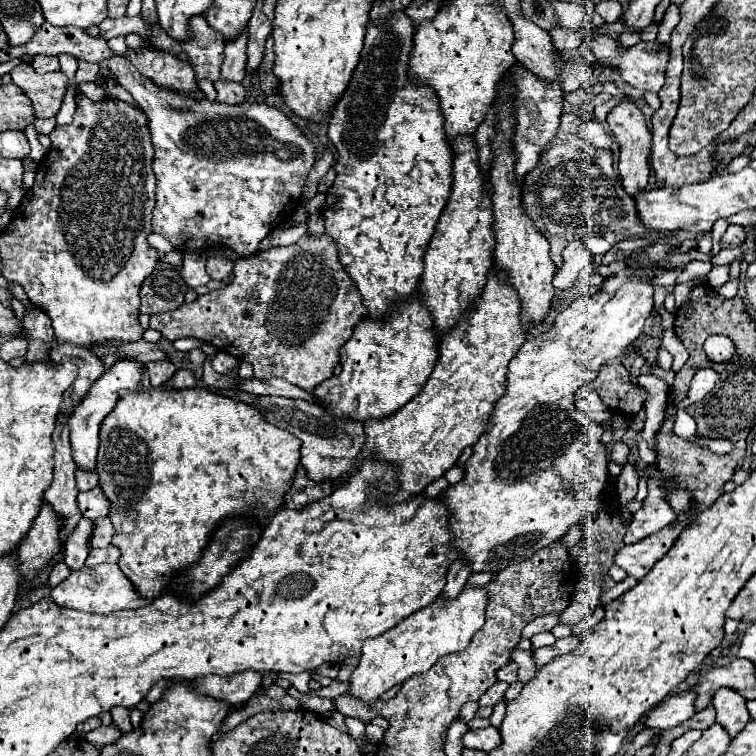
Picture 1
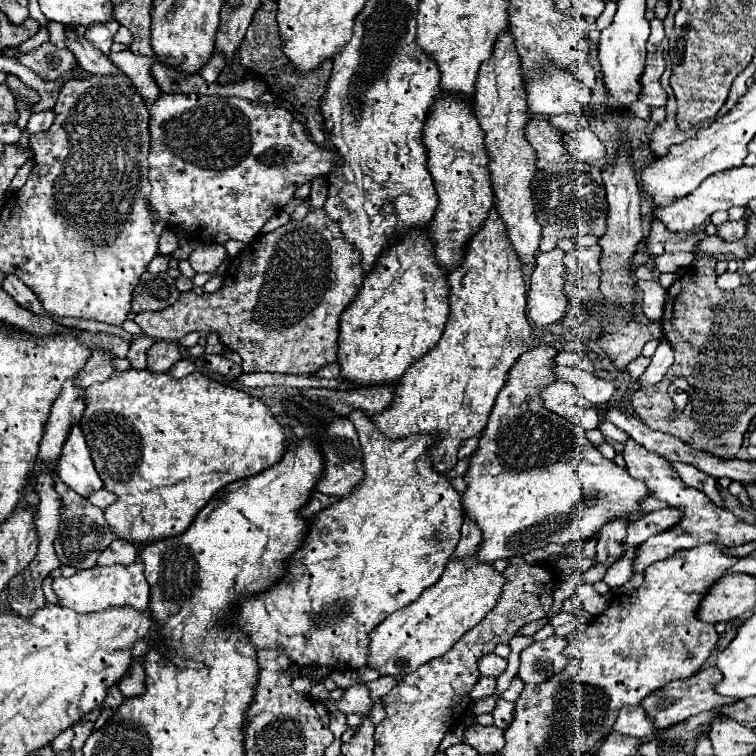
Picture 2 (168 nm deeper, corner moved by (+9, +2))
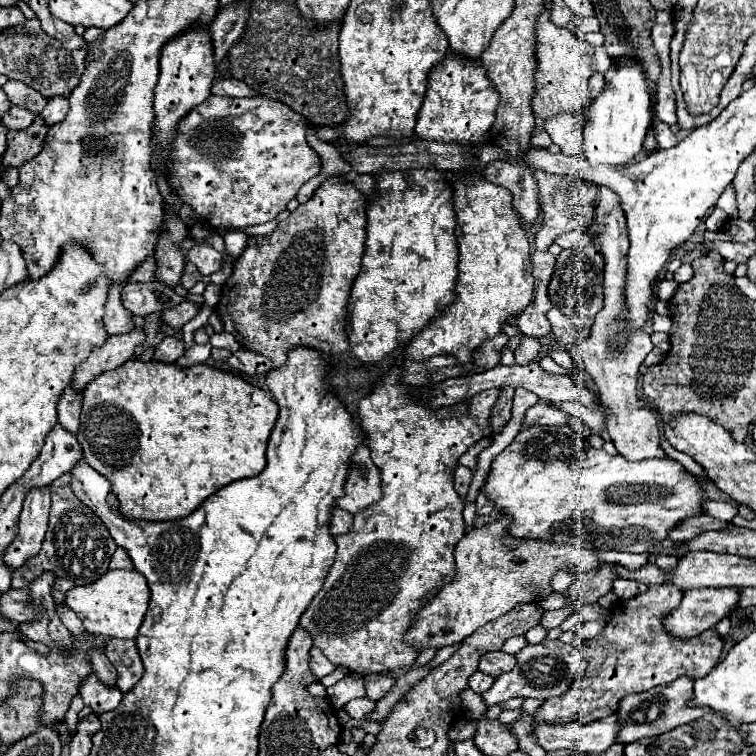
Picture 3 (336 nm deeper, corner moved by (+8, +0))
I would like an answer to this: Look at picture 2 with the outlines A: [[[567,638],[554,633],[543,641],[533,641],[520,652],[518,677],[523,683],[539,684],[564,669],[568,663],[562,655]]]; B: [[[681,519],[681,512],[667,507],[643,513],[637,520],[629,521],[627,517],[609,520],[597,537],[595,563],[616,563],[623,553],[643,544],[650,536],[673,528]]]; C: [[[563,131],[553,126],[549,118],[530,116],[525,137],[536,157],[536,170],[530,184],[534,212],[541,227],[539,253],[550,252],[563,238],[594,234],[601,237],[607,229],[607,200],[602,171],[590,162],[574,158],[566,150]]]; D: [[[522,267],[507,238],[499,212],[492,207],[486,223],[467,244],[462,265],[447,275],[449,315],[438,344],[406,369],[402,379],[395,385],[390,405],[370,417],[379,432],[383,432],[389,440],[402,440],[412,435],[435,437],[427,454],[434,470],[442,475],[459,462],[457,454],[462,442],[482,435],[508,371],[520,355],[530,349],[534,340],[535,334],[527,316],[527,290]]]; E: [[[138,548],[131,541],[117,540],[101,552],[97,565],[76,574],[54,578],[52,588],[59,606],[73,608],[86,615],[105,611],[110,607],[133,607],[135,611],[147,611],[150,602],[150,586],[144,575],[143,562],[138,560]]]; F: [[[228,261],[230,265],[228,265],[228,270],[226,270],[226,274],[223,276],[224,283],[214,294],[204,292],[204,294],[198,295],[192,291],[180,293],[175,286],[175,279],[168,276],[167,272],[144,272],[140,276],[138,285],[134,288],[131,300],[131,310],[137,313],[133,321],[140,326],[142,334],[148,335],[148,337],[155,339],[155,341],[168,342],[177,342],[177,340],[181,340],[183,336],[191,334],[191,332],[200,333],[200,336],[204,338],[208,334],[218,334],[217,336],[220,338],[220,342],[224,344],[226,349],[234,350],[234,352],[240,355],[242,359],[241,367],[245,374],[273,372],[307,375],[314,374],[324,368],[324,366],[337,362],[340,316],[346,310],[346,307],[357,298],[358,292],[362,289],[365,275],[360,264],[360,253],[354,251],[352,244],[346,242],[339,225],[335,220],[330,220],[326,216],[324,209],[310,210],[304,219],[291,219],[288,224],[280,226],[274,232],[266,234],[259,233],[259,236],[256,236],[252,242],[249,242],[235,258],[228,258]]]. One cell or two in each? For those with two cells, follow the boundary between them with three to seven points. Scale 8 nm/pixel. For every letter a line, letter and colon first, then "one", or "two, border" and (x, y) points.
A: one
B: two, border (629, 521), (626, 524), (625, 539), (621, 544), (623, 552)
C: one
D: one
E: two, border (137, 560), (129, 564), (97, 565)
F: two, border (180, 293), (175, 302), (167, 307), (156, 310), (144, 310), (137, 313)

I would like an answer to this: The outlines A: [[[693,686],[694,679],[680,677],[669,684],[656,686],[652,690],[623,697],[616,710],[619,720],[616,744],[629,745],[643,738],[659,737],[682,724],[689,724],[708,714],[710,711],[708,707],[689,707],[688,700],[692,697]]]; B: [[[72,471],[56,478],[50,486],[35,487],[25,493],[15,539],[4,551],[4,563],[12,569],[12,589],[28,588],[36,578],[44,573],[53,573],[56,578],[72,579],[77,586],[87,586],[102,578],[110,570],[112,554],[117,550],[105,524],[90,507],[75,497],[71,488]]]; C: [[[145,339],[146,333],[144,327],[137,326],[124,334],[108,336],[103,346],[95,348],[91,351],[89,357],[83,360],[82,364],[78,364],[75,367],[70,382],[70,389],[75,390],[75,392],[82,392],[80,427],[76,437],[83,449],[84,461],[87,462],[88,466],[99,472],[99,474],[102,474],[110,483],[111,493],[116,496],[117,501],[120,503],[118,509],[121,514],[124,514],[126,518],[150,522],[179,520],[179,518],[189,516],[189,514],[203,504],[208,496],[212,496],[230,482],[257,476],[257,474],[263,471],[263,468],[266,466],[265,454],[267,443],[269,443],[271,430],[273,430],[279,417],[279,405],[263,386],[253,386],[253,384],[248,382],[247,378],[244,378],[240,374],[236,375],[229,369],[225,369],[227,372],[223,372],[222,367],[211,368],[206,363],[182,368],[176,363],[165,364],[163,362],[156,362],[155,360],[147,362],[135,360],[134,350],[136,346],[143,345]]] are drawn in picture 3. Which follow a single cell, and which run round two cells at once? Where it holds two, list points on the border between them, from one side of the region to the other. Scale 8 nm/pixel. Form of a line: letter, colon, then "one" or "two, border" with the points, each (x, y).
A: one
B: two, border (50, 486), (51, 502), (42, 544), (34, 556), (31, 556), (14, 571)
C: two, border (133, 359), (131, 358), (117, 367), (99, 373), (82, 391)

